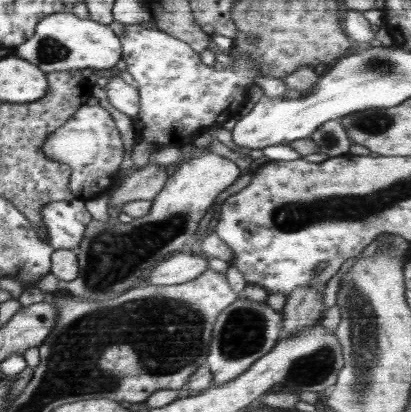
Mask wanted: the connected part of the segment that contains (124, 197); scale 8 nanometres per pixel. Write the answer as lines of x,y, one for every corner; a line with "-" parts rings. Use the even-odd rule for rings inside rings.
150,161
146,165
138,171
134,171
121,185
112,189
112,192
109,193
112,197
107,206
121,212
121,208
126,202
152,200
158,196
168,181
167,170

